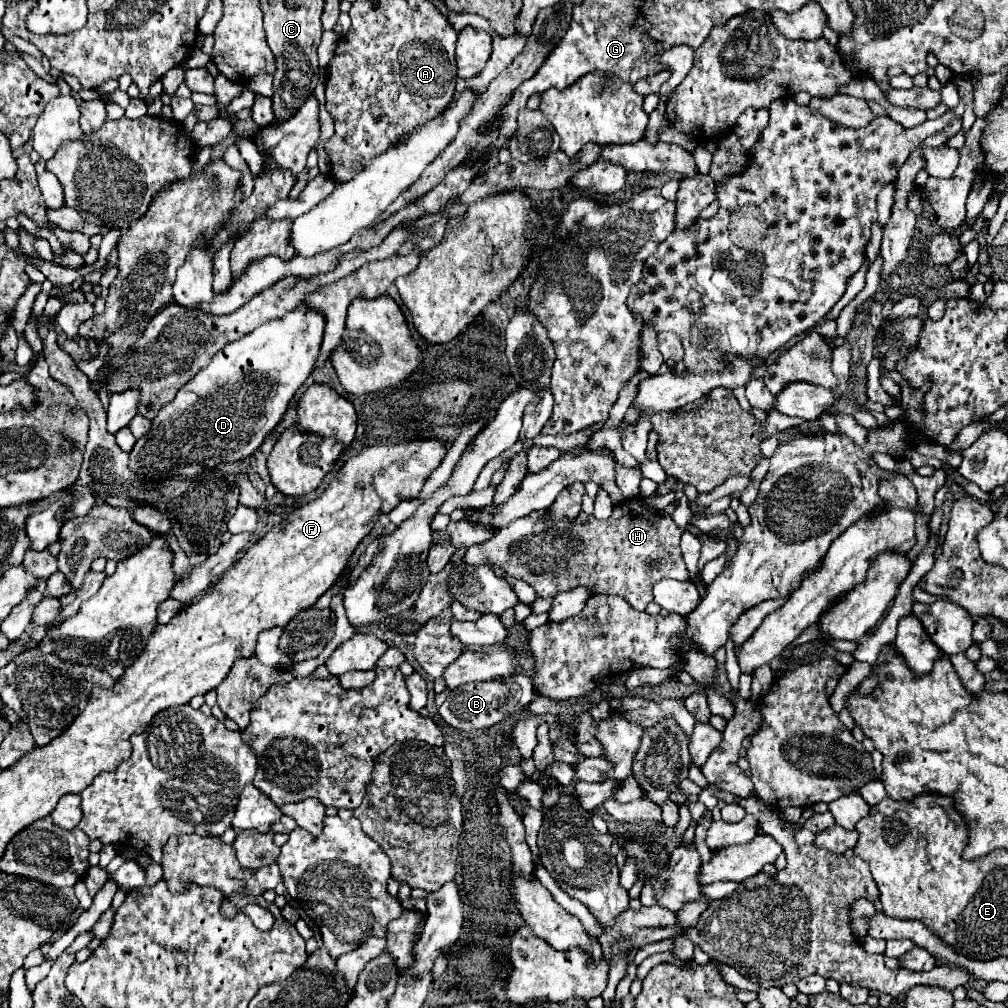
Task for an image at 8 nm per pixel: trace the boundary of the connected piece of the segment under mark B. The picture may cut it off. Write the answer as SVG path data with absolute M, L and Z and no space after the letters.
M515 674L515 676L491 680L491 682L479 682L479 684L471 682L471 684L455 688L455 692L451 692L447 700L441 704L439 714L453 728L479 730L485 726L493 726L511 714L521 712L531 702L531 698L533 698L531 678L523 674Z

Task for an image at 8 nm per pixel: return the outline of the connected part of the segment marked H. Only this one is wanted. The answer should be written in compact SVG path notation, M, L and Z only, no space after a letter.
M635 496L633 504L631 500L617 504L607 520L597 520L585 512L581 512L577 520L551 518L547 510L531 512L529 516L511 522L507 528L501 528L495 534L495 540L471 546L463 556L463 564L493 564L507 576L533 586L541 598L585 586L593 594L617 594L635 610L645 610L653 600L651 592L655 582L661 578L689 578L679 538L681 530L671 520L671 514L659 512Z

